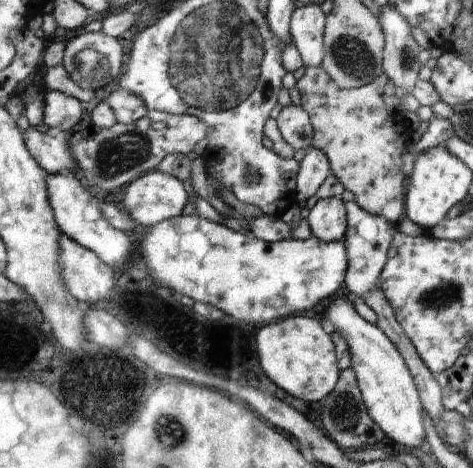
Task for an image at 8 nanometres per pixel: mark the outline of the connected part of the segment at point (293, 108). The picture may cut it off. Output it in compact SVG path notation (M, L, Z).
M293 103L283 106L276 121L283 139L295 151L307 151L311 147L315 130L311 129L312 121L309 121L307 111L303 107Z

